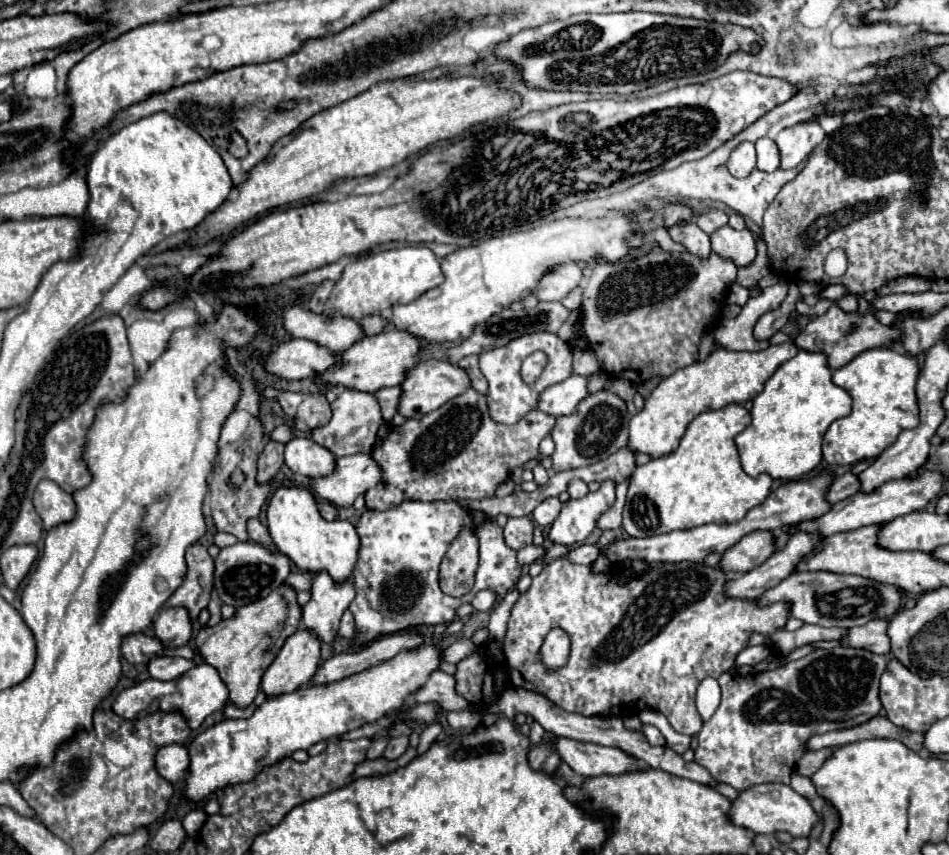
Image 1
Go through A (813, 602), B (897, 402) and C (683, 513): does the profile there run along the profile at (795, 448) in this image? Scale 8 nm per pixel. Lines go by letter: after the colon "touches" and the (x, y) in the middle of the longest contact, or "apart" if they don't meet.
A: apart
B: touches (839, 417)
C: touches (739, 457)

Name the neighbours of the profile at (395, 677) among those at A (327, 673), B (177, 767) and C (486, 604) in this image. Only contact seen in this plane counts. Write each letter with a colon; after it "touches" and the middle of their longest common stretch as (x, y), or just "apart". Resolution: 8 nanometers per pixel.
A: touches (368, 668)
B: touches (188, 762)
C: apart

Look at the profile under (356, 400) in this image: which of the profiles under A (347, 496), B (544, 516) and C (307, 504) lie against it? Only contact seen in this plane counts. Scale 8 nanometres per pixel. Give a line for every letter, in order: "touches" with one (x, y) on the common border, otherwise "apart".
A: touches (352, 454)
B: apart
C: apart

